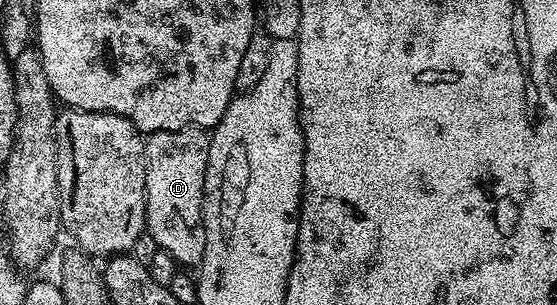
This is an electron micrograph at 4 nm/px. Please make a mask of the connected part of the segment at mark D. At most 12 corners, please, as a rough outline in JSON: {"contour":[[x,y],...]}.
{"contour":[[193,127],[144,143],[146,231],[199,266],[208,139]]}

